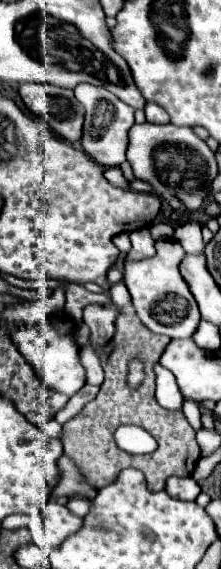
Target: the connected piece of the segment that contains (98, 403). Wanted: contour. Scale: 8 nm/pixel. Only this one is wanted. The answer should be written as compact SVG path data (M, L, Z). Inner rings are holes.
M125 308L123 314L117 316L115 328L117 328L115 336L105 344L105 348L103 346L97 348L101 366L105 370L105 380L101 384L101 390L99 390L99 386L85 384L73 398L69 398L67 406L57 416L49 416L47 412L37 412L35 414L35 426L39 424L36 416L45 416L45 423L55 417L59 424L63 424L61 442L63 442L65 454L71 456L79 464L87 482L93 484L95 488L105 488L107 484L113 484L113 480L117 480L121 470L135 468L135 470L141 470L145 474L147 488L151 492L161 492L165 488L165 480L169 476L183 476L183 478L191 476L197 460L201 458L201 448L195 442L195 432L193 432L191 424L187 422L183 410L167 410L167 408L159 406L159 402L155 400L153 364L161 358L161 354L167 348L171 338L153 334L149 328L145 328L141 324L141 320L137 318L133 308ZM129 360L141 360L141 364L145 368L145 378L135 388L131 388L127 382ZM123 424L141 426L151 436L155 436L159 448L151 454L127 454L127 452L123 452L115 444L115 438L113 438L115 430Z

